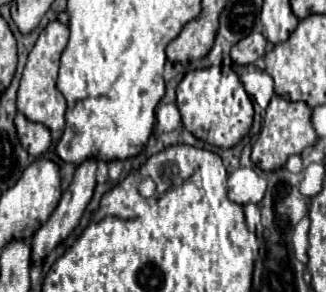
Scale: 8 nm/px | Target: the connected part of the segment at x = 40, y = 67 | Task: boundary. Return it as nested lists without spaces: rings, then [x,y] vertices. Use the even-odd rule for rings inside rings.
[[[58,19],[50,21],[46,29],[42,29],[36,45],[28,55],[28,63],[24,67],[20,89],[18,89],[18,111],[24,113],[30,121],[44,123],[50,131],[60,131],[66,125],[66,99],[56,89],[58,63],[66,43],[68,43],[68,25]]]

